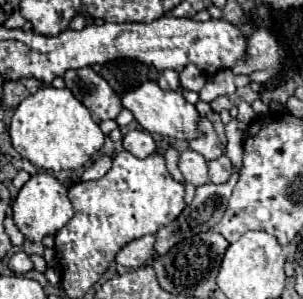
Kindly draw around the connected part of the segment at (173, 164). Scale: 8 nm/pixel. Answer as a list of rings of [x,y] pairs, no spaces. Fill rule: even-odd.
[[[169,146],[167,152],[165,152],[165,160],[167,160],[167,170],[171,172],[171,176],[173,176],[175,180],[183,182],[183,176],[181,176],[179,166],[177,166],[177,162],[179,162],[179,154],[181,154],[181,152],[179,152],[175,146]]]

